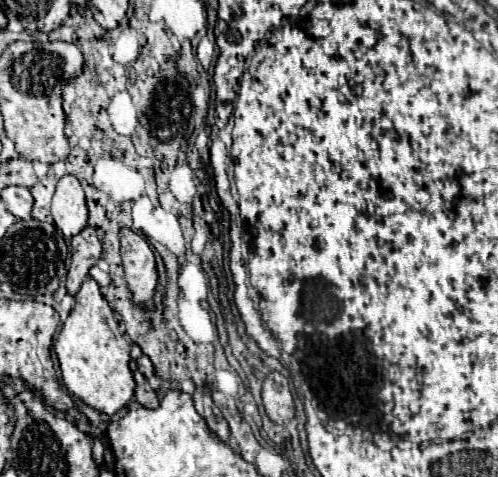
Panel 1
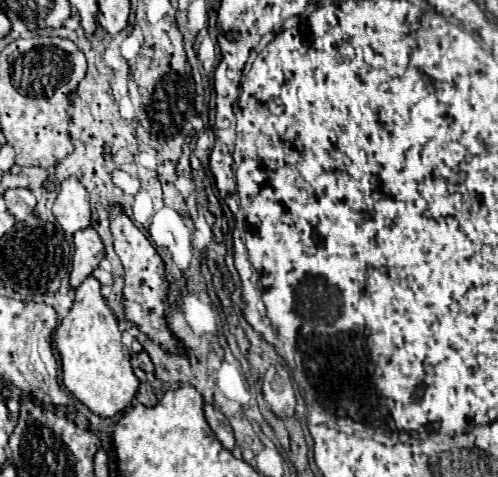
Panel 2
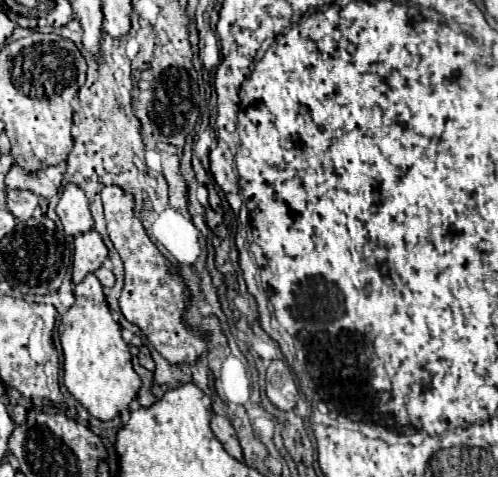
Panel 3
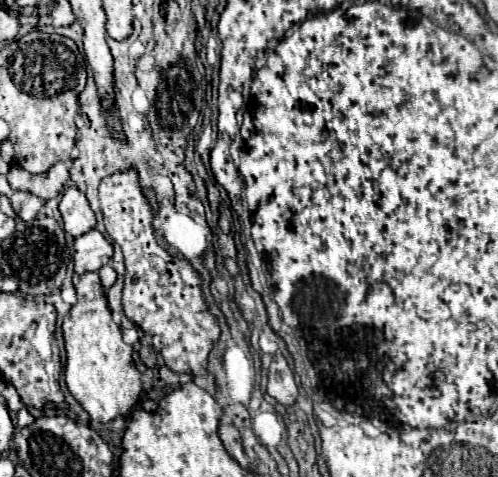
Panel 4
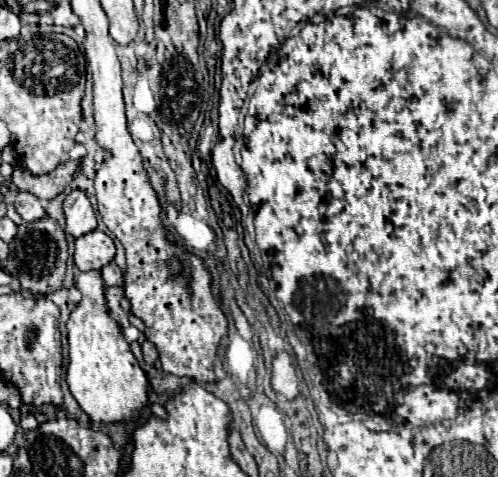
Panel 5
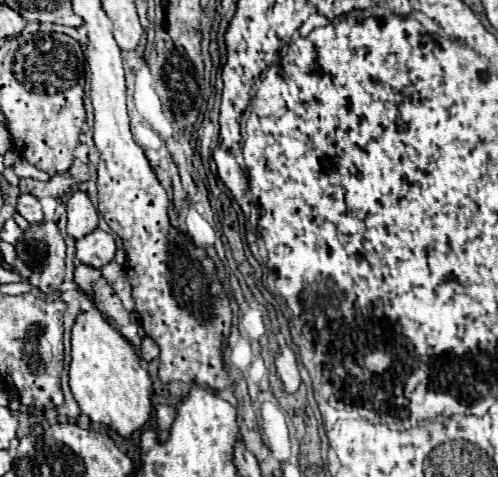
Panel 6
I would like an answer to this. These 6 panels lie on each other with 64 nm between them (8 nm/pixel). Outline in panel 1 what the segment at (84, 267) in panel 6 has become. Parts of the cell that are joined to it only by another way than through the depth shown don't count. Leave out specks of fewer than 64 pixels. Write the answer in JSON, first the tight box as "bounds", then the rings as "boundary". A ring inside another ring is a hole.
{"bounds":[54,276,136,416],"boundary":[[[88,276],[74,298],[76,304],[54,340],[62,380],[70,394],[78,396],[90,408],[112,416],[134,396],[136,380],[130,370],[130,344],[124,340],[114,312],[108,308],[108,302],[94,278]]]}

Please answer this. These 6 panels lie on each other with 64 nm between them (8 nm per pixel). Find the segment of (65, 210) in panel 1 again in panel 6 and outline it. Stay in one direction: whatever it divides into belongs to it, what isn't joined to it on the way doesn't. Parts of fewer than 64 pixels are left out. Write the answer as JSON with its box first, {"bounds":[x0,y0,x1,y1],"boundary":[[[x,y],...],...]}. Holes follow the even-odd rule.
{"bounds":[66,190,98,240],"boundary":[[[76,190],[66,206],[68,206],[68,228],[66,228],[66,232],[72,238],[80,240],[98,228],[98,212],[84,192]]]}

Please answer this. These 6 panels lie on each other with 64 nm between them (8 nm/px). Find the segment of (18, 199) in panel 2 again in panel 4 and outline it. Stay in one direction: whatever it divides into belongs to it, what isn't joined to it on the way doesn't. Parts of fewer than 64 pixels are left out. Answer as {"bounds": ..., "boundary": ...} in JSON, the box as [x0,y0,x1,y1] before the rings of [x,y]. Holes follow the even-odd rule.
{"bounds":[10,190,42,222],"boundary":[[[20,190],[14,192],[10,202],[12,202],[12,208],[18,214],[18,218],[22,218],[26,222],[34,220],[42,208],[42,200],[38,196],[34,196],[30,192],[20,192]]]}

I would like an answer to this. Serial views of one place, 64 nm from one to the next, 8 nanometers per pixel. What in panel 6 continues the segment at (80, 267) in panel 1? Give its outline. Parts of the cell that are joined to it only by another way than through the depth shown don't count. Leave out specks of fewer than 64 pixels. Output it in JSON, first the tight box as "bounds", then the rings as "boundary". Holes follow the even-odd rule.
{"bounds":[76,228,116,268],"boundary":[[[100,228],[76,242],[78,260],[84,264],[90,264],[94,268],[106,266],[110,260],[114,260],[114,254],[116,254],[114,238]]]}

